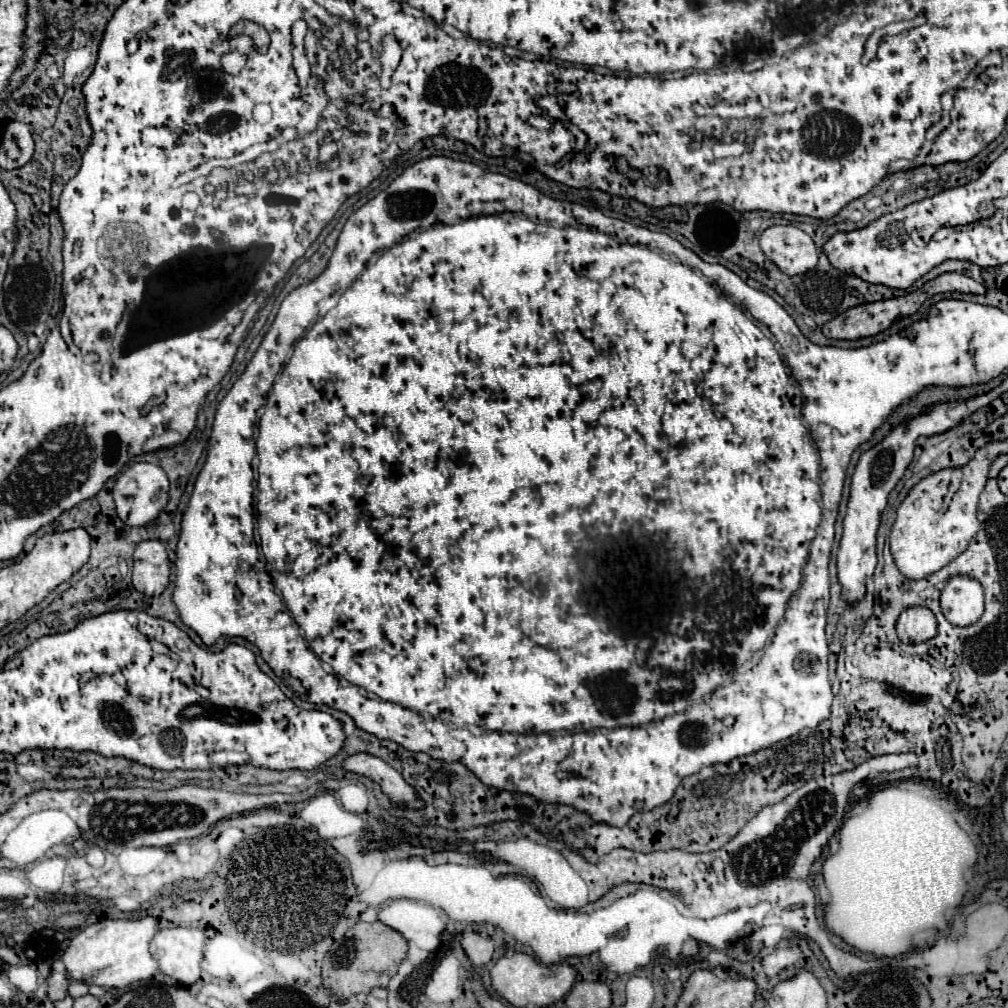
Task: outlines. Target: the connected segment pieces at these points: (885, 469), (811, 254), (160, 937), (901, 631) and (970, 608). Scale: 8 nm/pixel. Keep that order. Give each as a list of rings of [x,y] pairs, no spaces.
[[[947,404],[931,408],[927,414],[921,414],[909,422],[899,424],[891,434],[879,442],[869,452],[863,452],[859,464],[851,478],[851,496],[847,504],[847,514],[843,520],[843,536],[837,552],[837,576],[841,584],[841,596],[847,602],[859,602],[865,596],[865,582],[873,574],[877,556],[875,556],[875,536],[881,522],[881,512],[887,506],[889,492],[903,478],[915,450],[919,436],[935,436],[951,430],[955,424],[947,418]]]
[[[769,226],[761,234],[761,250],[789,276],[805,274],[819,262],[815,242],[797,226]]]
[[[165,928],[153,936],[149,942],[149,952],[157,958],[159,970],[183,984],[195,984],[199,980],[201,960],[203,960],[203,932],[197,928]]]
[[[911,606],[897,620],[897,636],[905,644],[921,644],[937,634],[937,618],[929,608]]]
[[[955,576],[941,590],[941,612],[953,626],[971,626],[983,614],[983,588],[977,580]]]

